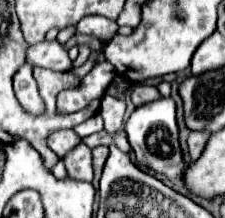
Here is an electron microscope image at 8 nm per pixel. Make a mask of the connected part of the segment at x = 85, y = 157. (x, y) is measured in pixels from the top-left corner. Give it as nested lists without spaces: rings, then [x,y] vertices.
[[[83,142],[79,146],[75,146],[75,150],[69,150],[61,160],[63,160],[65,168],[67,168],[67,174],[73,180],[85,180],[85,182],[91,182],[93,180],[91,148],[85,146]]]

